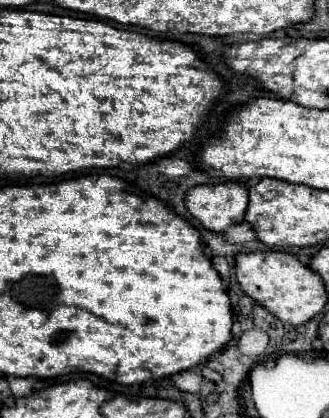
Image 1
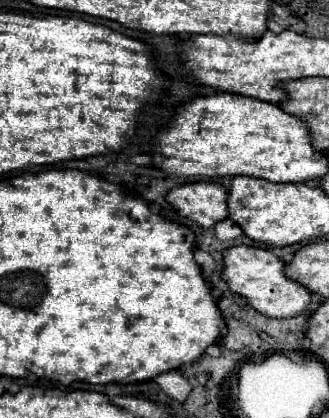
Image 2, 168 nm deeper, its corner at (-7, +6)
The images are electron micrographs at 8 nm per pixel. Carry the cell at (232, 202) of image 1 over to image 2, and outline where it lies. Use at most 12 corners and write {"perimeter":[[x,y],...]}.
{"perimeter":[[188,182],[166,200],[202,228],[228,218],[228,190]]}

